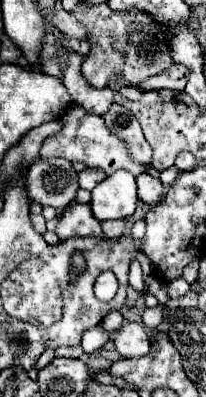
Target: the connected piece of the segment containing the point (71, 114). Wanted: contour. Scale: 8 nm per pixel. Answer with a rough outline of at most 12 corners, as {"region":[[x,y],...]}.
{"region":[[71,105],[63,129],[41,157],[63,157],[135,177],[145,165],[105,127],[103,117]]}

